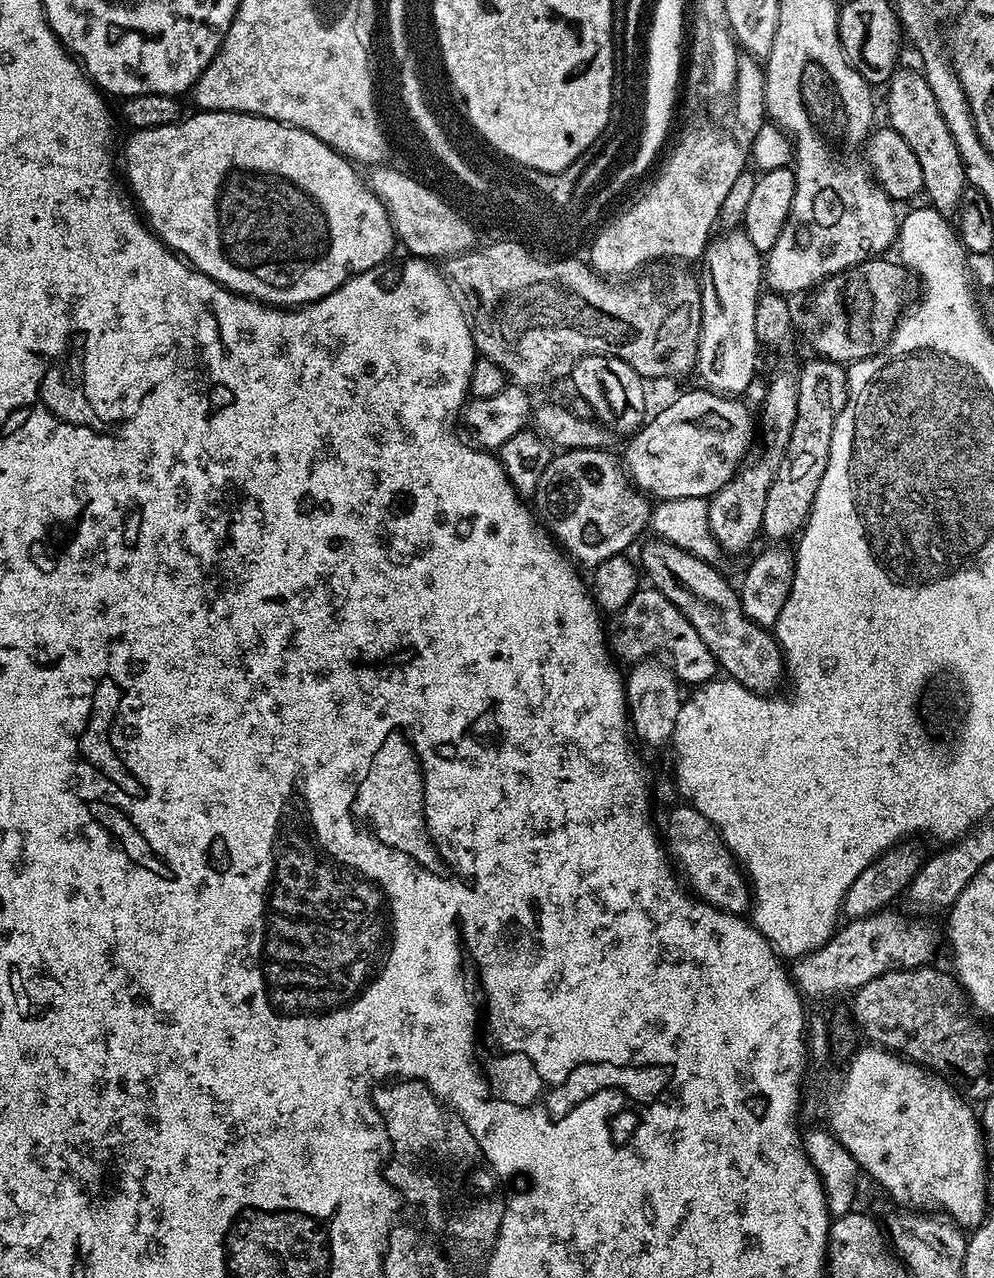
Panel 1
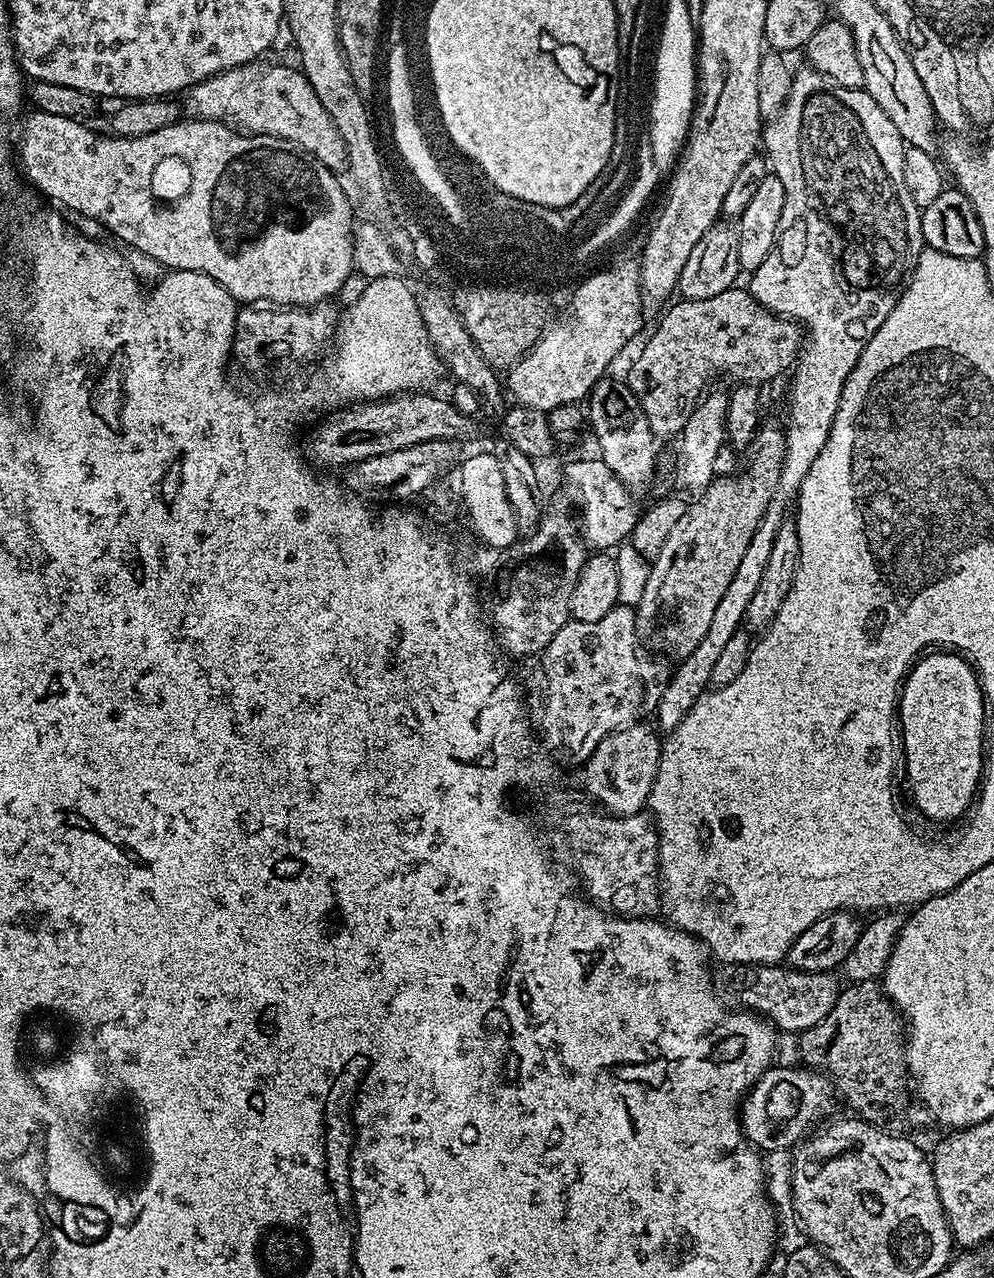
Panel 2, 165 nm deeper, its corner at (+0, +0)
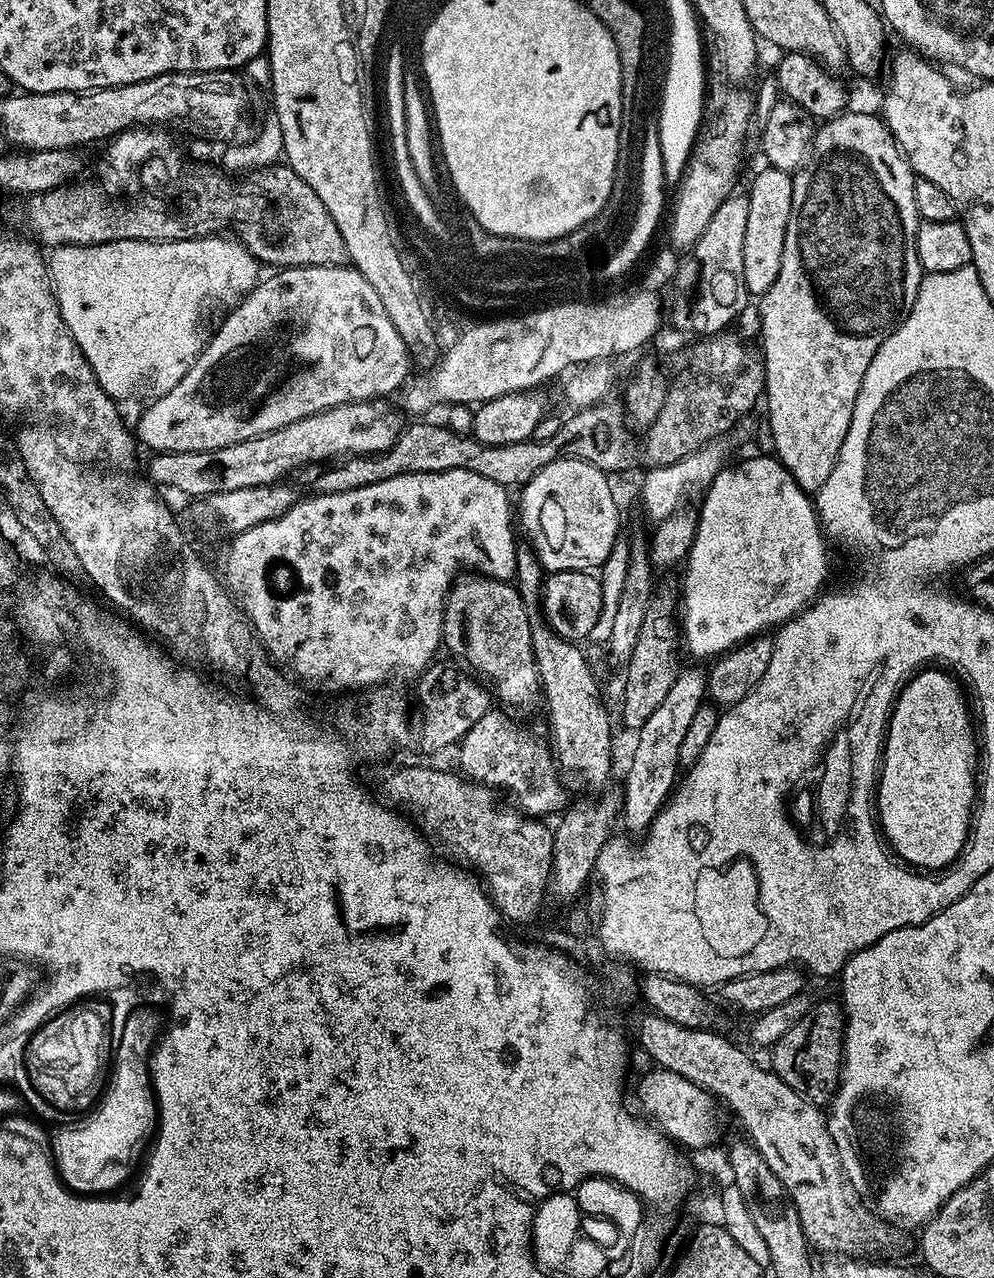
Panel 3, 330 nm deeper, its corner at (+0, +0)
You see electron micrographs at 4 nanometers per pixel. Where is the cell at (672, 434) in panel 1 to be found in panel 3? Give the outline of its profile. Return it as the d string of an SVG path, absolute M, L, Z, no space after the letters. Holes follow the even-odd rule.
M555 460L524 487L519 489L520 508L518 504L518 524L524 527L528 535L527 543L537 556L545 573L553 572L586 572L598 570L610 558L610 550L615 546L620 532L620 508L616 505L616 496L612 493L609 473L595 468L585 460Z

